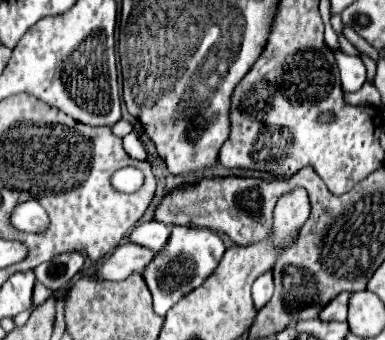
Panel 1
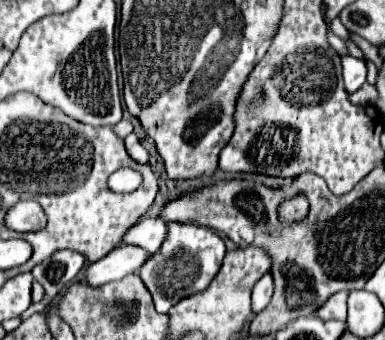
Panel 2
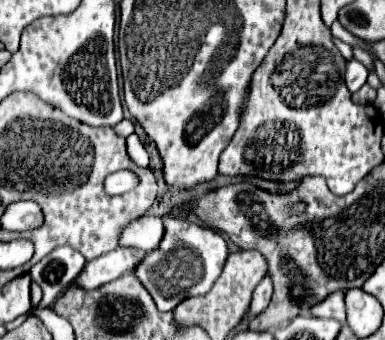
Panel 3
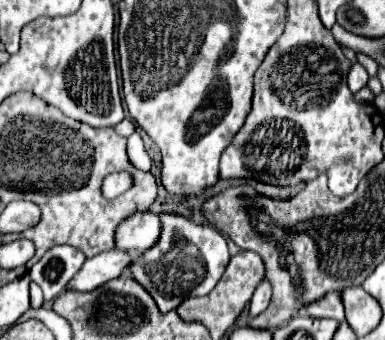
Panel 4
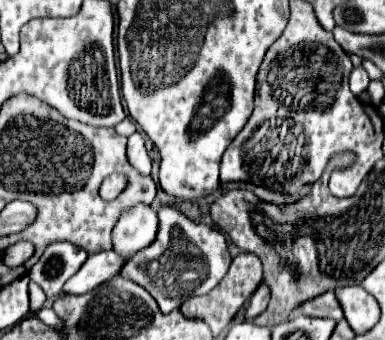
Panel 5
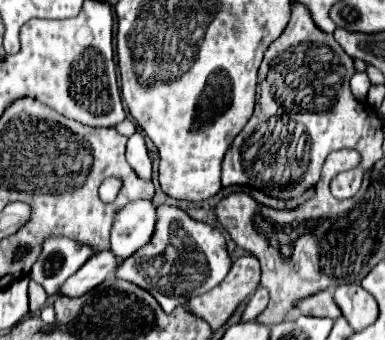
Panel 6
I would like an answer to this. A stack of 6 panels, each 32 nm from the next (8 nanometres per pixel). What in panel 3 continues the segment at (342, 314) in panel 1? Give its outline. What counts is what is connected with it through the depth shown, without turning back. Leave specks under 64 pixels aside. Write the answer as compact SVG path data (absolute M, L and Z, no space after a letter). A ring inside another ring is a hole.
M332 292L332 296L324 298L320 304L310 308L310 314L316 318L334 318L338 322L346 322L346 306L344 292Z

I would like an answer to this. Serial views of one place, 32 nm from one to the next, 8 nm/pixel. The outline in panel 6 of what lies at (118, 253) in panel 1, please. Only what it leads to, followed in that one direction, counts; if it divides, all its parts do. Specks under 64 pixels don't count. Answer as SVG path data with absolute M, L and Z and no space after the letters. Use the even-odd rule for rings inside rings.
M96 252L88 264L84 264L76 274L72 274L60 288L58 296L66 296L66 298L76 298L82 296L86 292L90 292L92 288L96 288L100 282L104 282L108 276L112 276L112 272L118 266L118 258L112 252Z

